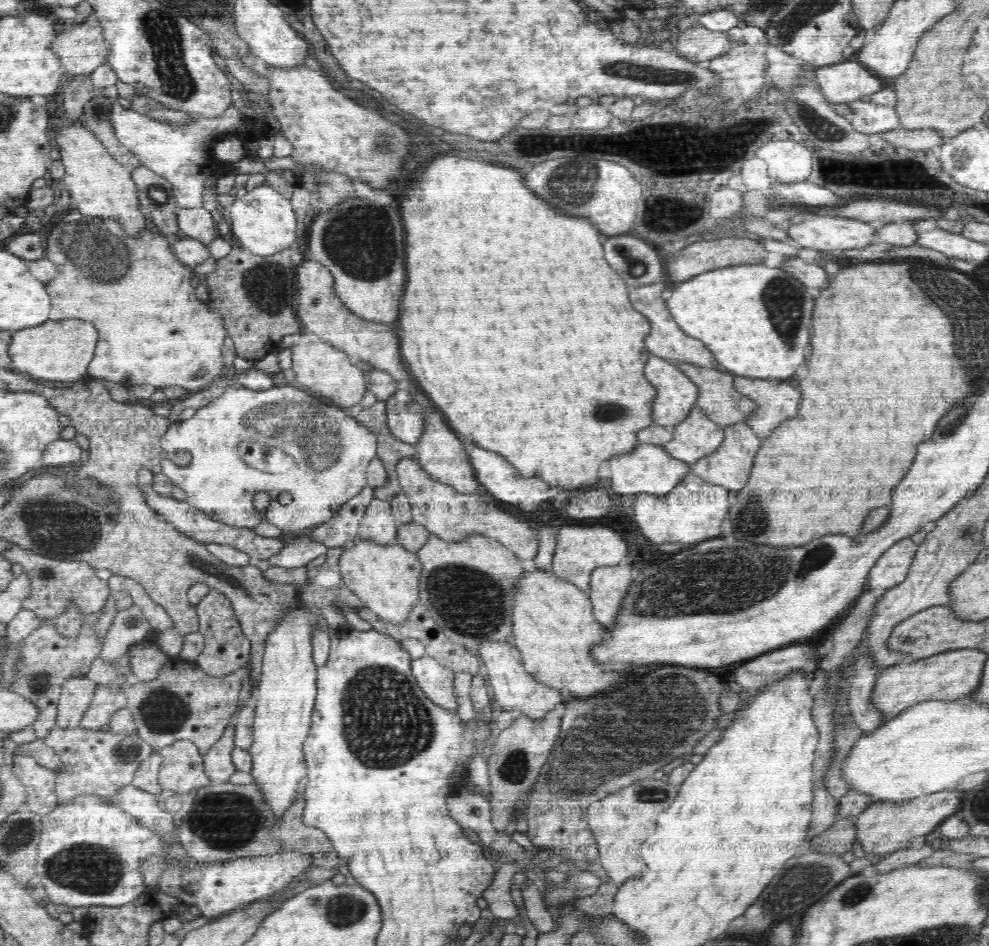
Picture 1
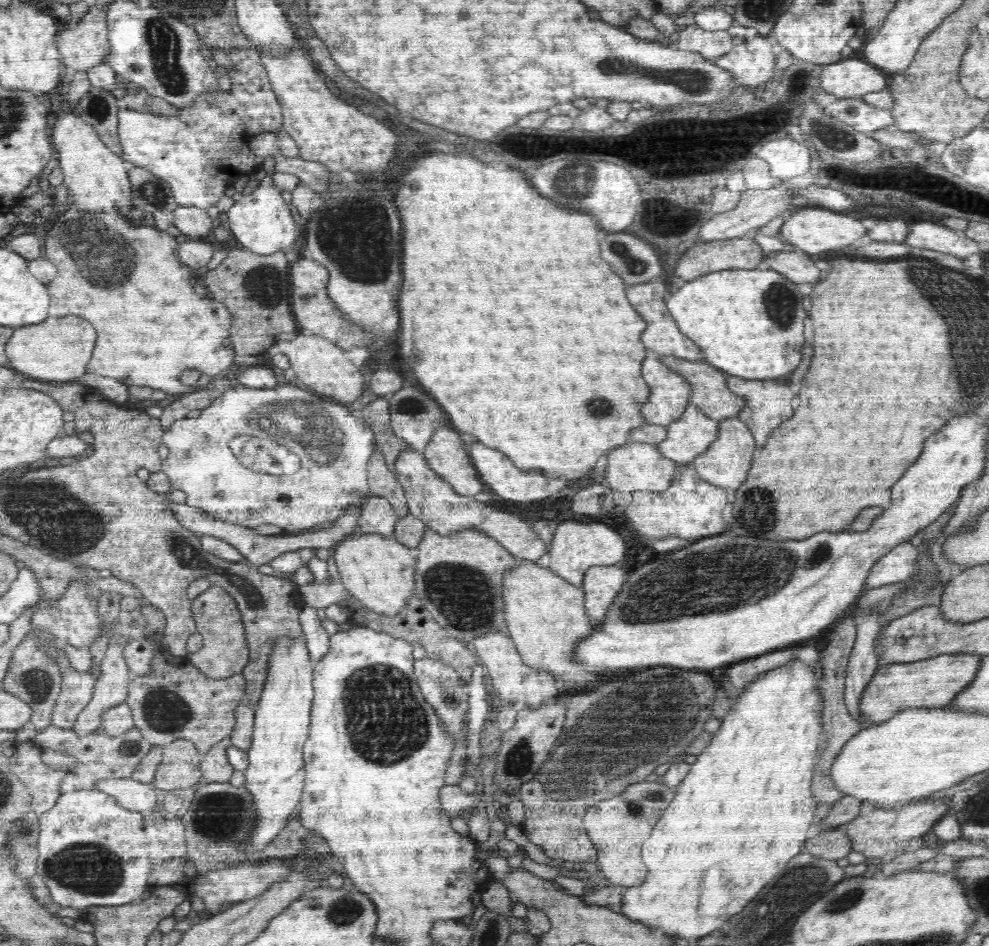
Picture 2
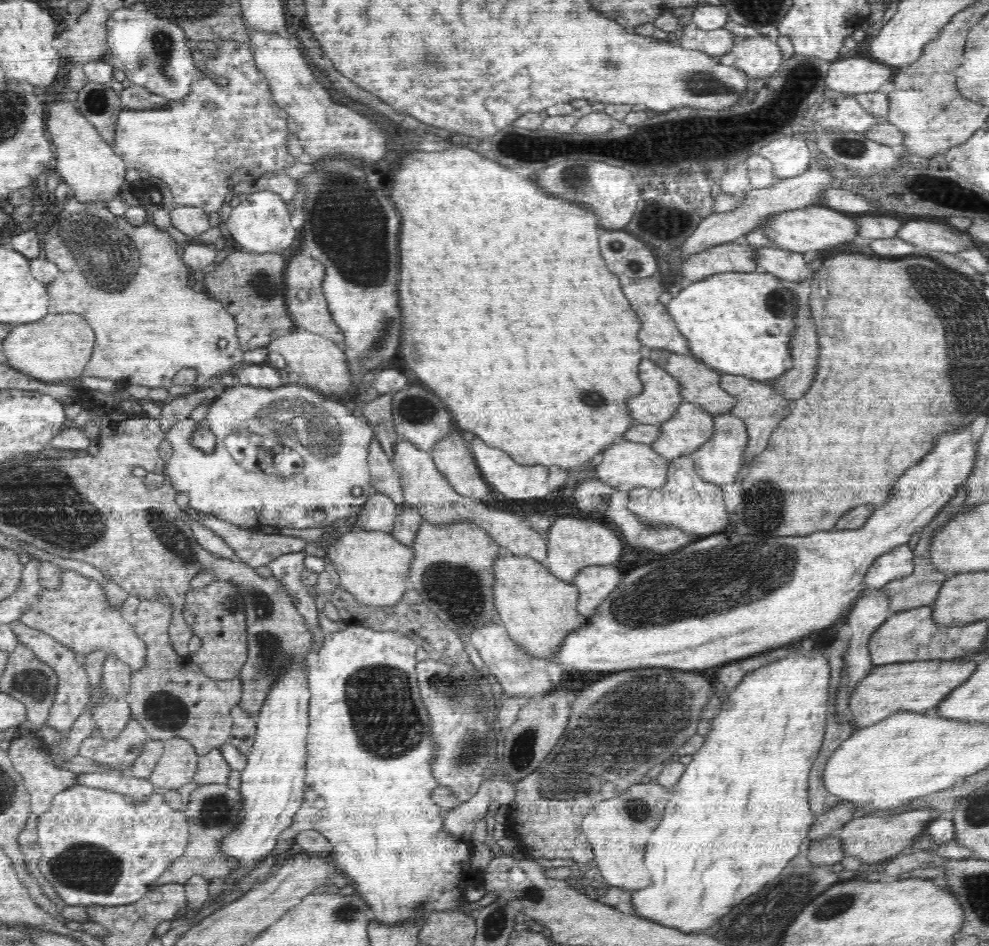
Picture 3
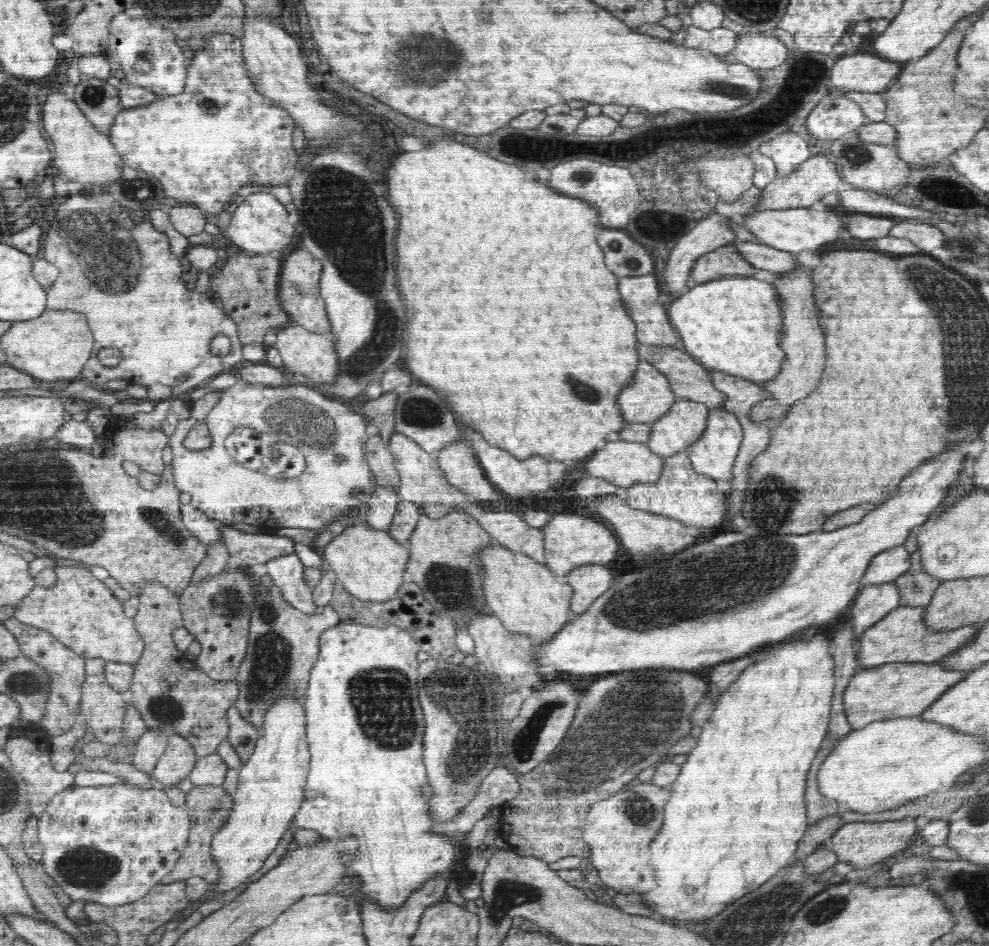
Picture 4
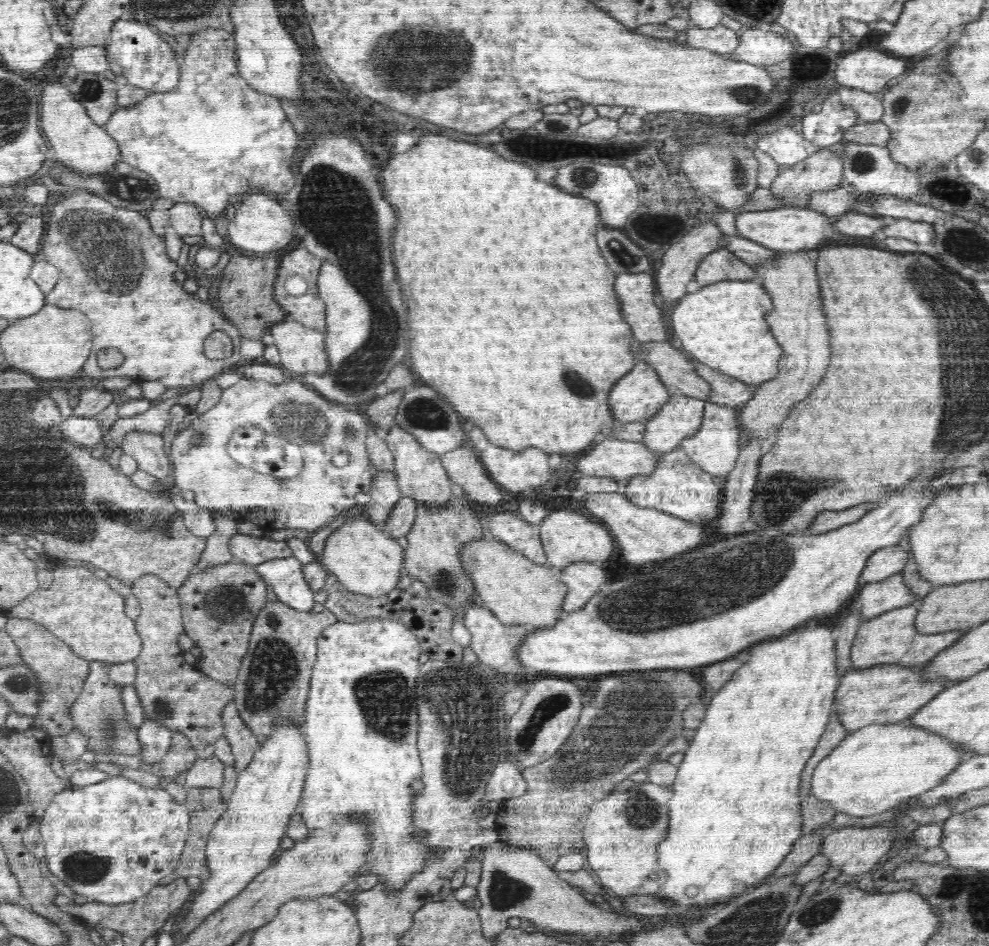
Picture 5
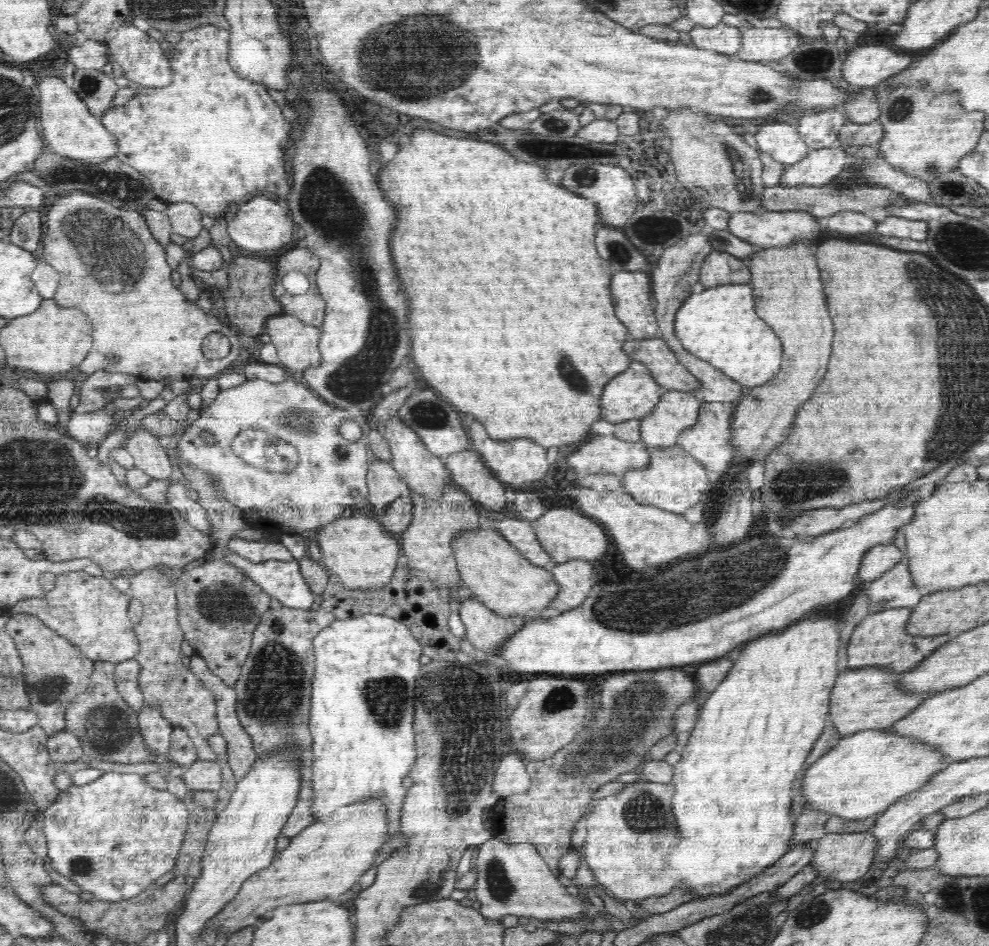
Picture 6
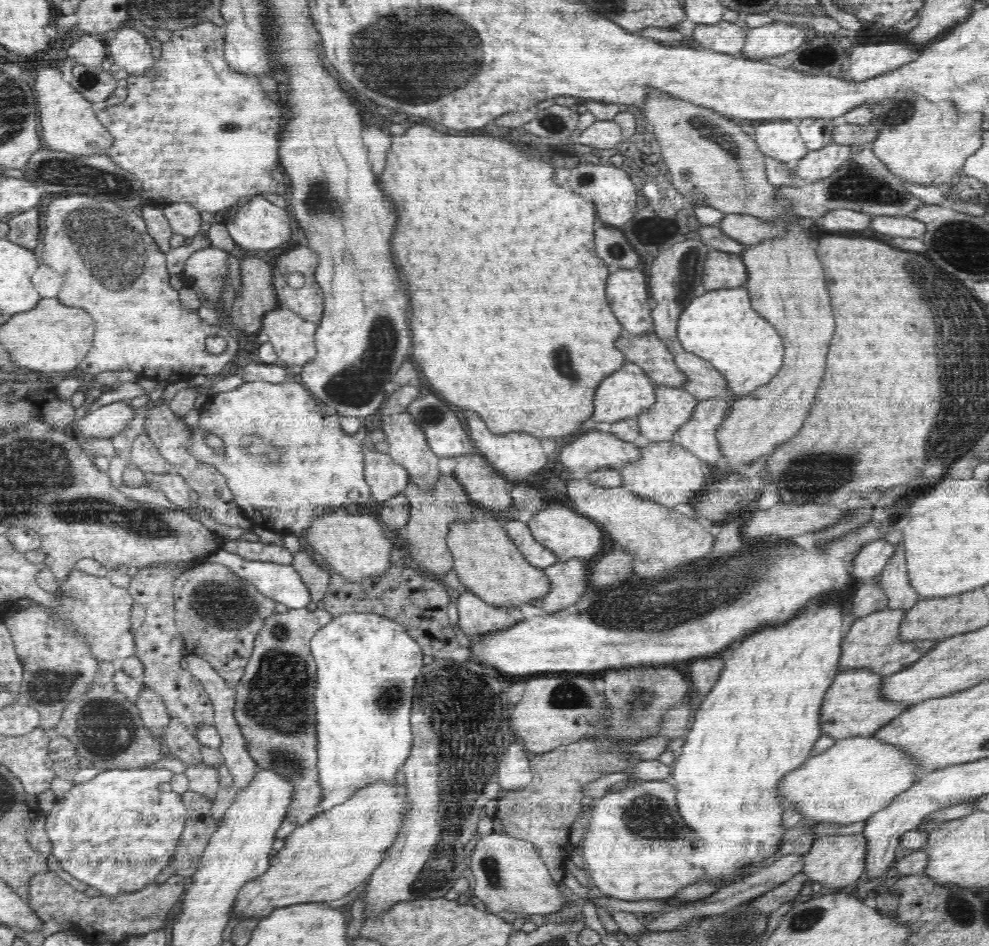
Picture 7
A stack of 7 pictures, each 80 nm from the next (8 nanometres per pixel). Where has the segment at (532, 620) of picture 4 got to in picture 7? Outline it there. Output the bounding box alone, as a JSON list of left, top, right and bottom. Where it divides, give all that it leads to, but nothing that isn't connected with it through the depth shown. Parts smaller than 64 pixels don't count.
[447,517,550,608]

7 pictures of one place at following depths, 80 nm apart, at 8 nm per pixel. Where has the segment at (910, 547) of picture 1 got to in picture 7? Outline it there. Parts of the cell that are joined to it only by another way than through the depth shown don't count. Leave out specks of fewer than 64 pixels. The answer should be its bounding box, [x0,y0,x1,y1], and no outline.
[851,539,895,580]

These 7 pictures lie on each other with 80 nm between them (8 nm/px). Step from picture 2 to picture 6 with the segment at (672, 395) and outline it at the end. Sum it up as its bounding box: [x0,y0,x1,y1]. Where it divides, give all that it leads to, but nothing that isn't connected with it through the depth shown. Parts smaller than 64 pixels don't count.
[600,361,664,424]

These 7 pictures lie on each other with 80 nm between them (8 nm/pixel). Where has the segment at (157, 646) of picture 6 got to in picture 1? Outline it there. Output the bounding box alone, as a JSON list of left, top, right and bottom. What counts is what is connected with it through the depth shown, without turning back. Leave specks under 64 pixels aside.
[125,656,248,756]

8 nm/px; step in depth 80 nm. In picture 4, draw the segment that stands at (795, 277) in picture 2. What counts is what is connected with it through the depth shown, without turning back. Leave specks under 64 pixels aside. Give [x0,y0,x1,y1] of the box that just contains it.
[732,241,800,275]

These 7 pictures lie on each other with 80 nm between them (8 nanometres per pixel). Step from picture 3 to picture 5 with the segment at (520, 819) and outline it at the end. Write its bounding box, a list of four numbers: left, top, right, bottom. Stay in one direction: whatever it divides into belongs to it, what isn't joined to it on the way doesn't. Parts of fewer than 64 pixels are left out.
[494,669,704,868]

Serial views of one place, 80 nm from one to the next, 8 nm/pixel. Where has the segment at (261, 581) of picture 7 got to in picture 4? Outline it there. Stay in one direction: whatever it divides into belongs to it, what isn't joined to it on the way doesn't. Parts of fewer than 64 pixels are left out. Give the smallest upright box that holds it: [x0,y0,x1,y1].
[265,553,317,615]

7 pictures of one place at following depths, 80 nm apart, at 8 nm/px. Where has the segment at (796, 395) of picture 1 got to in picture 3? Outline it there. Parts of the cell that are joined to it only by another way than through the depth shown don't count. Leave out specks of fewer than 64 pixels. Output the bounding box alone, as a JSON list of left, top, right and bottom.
[719,372,792,478]

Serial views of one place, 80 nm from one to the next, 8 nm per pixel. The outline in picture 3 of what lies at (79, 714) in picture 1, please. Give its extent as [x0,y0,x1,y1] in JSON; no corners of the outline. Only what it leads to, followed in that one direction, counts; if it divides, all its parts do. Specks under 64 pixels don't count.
[9,620,91,732]

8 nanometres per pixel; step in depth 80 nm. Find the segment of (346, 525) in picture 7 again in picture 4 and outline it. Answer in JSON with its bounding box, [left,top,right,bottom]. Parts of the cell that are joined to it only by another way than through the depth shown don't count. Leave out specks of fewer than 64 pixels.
[324,522,410,602]

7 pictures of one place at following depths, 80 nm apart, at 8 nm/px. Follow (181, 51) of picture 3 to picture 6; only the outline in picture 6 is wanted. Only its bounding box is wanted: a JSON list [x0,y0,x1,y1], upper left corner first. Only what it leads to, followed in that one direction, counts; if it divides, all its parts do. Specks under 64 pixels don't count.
[106,22,172,88]

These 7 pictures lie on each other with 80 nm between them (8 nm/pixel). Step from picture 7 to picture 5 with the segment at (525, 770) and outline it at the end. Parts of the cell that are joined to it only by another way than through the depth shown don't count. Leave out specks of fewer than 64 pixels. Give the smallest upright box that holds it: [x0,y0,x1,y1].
[478,759,526,810]

